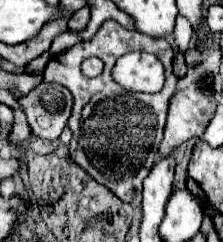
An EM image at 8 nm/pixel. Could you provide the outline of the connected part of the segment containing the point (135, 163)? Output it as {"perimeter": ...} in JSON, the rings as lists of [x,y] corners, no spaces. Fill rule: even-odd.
{"perimeter":[[[106,21],[90,41],[82,41],[80,45],[74,45],[60,55],[54,55],[44,69],[46,81],[60,83],[68,87],[74,95],[74,111],[72,119],[68,121],[74,133],[70,143],[72,159],[98,183],[106,185],[118,199],[126,203],[140,195],[142,181],[152,169],[152,163],[158,159],[158,145],[162,141],[168,103],[176,91],[178,81],[172,71],[172,59],[174,49],[166,43],[166,39],[150,39],[148,35],[124,29],[116,21]],[[130,51],[154,53],[162,61],[162,65],[166,67],[166,91],[158,91],[152,95],[134,93],[112,81],[110,69],[120,55]],[[88,57],[98,57],[104,61],[104,71],[96,79],[88,79],[80,71],[80,63]]]}

